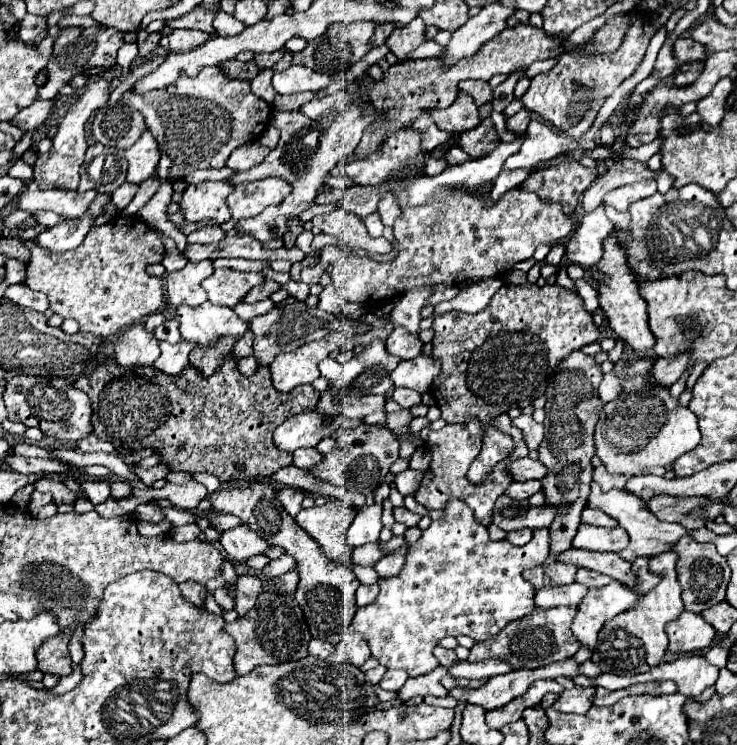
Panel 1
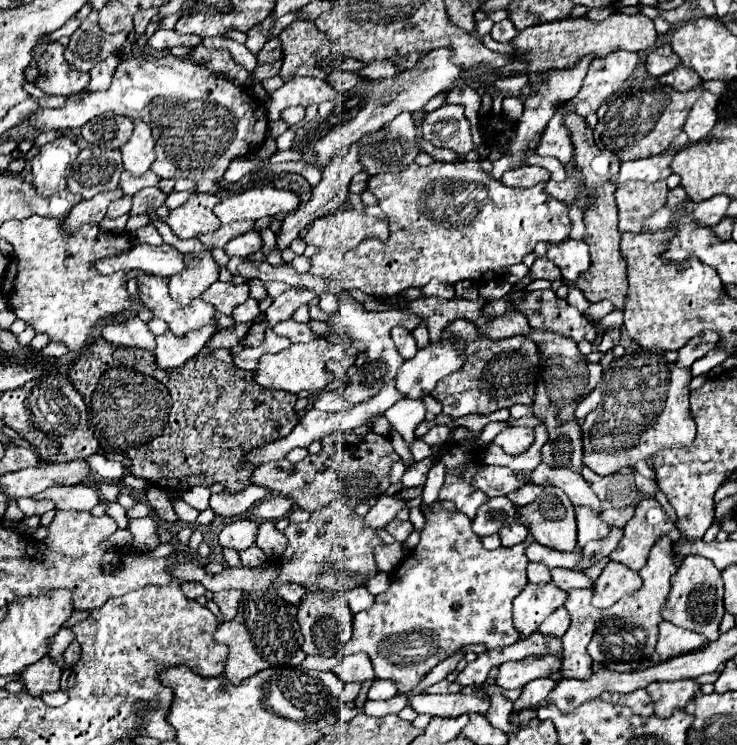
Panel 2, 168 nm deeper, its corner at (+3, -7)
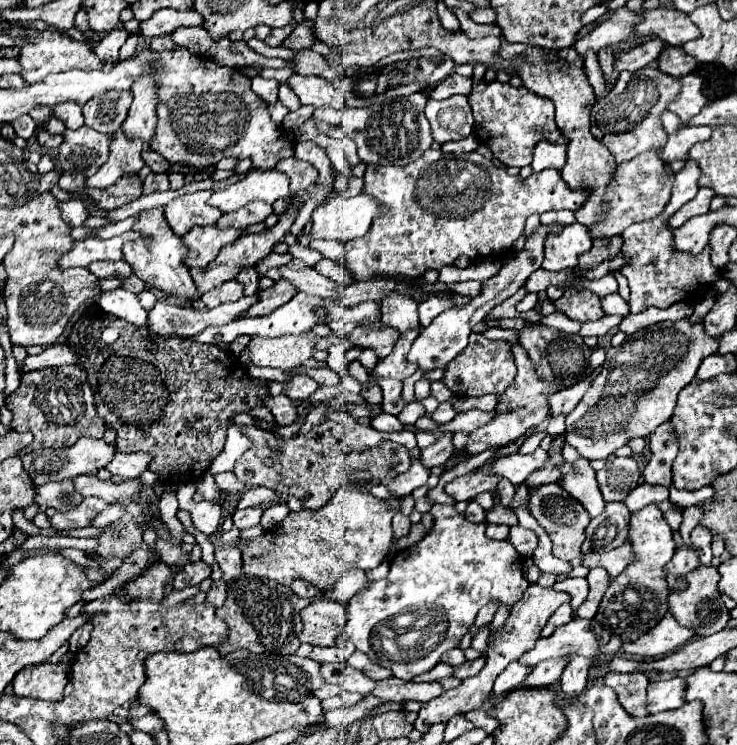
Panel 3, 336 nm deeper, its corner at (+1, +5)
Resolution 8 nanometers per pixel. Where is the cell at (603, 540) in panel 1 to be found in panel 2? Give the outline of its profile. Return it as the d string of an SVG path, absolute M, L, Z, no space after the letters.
M575 508L575 516L579 528L579 548L591 540L603 540L609 534L609 526L599 520L599 512L591 512L591 508Z

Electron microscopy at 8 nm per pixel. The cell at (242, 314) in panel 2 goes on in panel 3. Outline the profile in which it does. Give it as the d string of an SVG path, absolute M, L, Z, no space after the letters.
M247 268L245 272L237 274L237 280L245 286L245 296L253 296L255 292L259 292L259 276L255 268Z

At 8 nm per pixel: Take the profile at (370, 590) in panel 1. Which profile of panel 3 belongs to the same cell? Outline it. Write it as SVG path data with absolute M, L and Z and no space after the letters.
M349 570L349 572L345 572L345 576L341 576L341 580L337 580L333 596L341 604L349 604L349 600L357 592L361 592L367 584L369 584L369 578L367 578L365 572L361 572L361 570Z

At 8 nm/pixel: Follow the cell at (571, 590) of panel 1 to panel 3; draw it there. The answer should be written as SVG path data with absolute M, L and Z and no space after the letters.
M569 604L559 606L559 608L553 612L553 616L547 620L545 628L541 630L541 636L551 636L555 628L559 628L559 626L571 622L571 620L573 620L573 610L571 610L571 606L569 606Z

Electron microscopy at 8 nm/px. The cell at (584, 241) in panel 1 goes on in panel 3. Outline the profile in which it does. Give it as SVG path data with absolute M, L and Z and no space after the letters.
M571 224L563 226L559 234L549 234L545 238L545 270L563 270L575 268L577 256L591 248L591 236L585 226Z

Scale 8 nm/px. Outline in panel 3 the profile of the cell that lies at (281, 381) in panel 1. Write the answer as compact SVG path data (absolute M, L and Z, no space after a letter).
M311 332L307 334L287 334L279 338L251 338L251 362L255 366L271 366L289 370L305 364L313 358L315 350L327 350L333 346L333 338L319 338Z

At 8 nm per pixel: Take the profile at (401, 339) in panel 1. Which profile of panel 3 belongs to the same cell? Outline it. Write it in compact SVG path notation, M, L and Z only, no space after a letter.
M393 294L381 300L381 322L383 326L391 326L401 334L419 328L417 318L417 302L409 294Z

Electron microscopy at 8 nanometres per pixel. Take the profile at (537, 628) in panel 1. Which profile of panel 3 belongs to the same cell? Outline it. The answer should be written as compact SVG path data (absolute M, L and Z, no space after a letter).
M481 656L481 658L475 658L475 660L467 660L465 664L461 664L461 666L455 666L455 672L453 672L453 676L455 678L459 678L459 680L465 680L465 678L469 678L469 676L475 676L481 668L485 666L485 656Z

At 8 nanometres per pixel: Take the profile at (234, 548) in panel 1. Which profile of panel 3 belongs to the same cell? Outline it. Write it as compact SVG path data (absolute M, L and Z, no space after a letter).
M247 508L247 510L235 510L233 514L233 526L237 526L239 530L243 528L251 528L257 526L261 520L263 508Z

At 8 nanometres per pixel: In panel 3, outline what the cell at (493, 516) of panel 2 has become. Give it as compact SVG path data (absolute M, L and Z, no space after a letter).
M471 500L469 506L467 506L467 510L465 510L465 518L467 518L469 522L475 522L475 524L485 522L485 518L487 518L487 510L485 510L481 504L477 504L475 500Z

